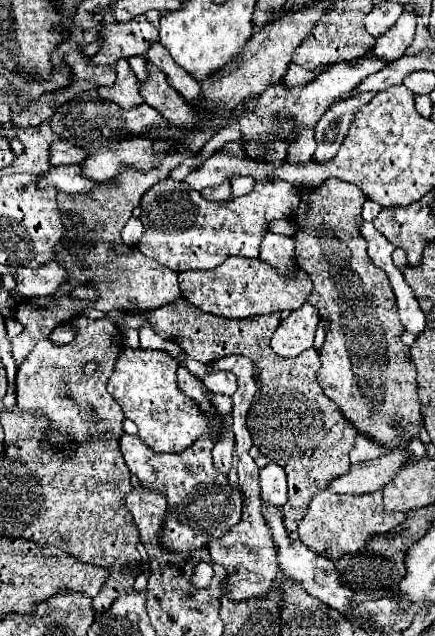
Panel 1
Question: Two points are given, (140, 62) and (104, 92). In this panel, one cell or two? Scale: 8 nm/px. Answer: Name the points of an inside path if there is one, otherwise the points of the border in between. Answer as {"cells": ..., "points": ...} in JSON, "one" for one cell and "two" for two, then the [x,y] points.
{"cells":"two","points":[[128,60],[129,65],[133,68],[133,71],[137,76],[137,79],[139,79],[139,81],[142,84]]}

